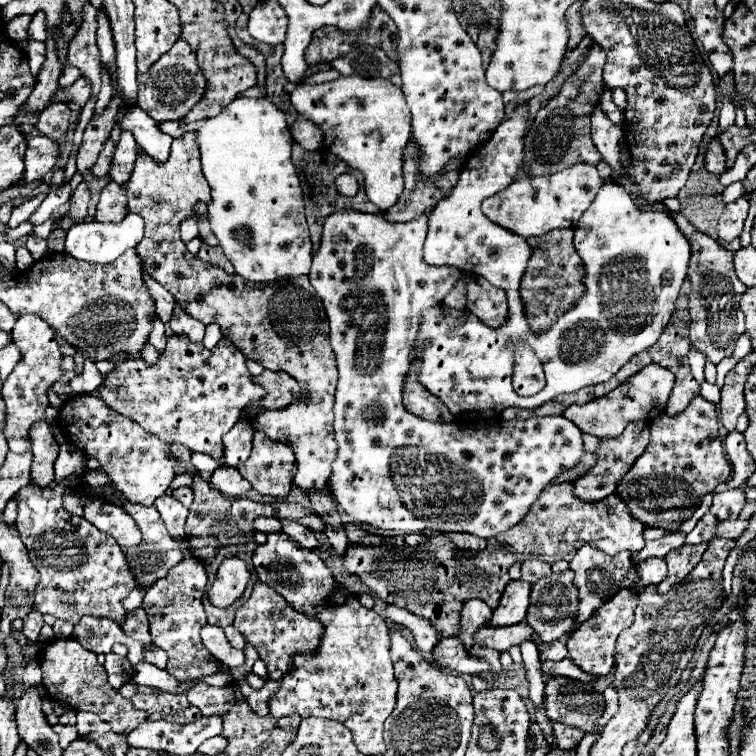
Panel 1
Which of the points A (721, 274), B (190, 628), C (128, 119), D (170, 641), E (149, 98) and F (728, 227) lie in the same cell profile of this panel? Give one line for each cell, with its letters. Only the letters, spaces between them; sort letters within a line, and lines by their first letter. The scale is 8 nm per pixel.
A
B D
C
E
F

